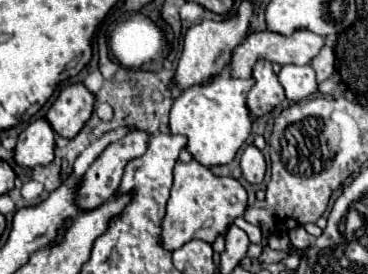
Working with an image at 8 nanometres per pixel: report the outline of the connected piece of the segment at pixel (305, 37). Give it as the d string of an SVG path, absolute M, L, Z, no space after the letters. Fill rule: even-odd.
M299 29L295 31L293 35L285 37L285 35L279 35L279 33L271 33L271 31L261 31L261 33L251 33L243 39L241 45L237 45L237 49L233 51L233 63L231 63L231 75L233 77L251 77L251 71L253 71L253 65L259 61L259 59L267 59L271 63L281 63L281 65L287 65L287 63L293 63L293 65L307 65L311 63L311 59L319 53L319 49L323 49L325 45L325 37L317 35L317 33L311 33L309 29Z

